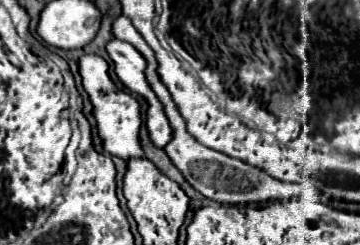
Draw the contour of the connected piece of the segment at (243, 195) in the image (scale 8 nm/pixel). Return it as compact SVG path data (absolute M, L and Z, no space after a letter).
M119 16L115 22L113 22L113 36L119 38L119 40L125 40L125 42L131 42L141 54L145 54L147 58L147 82L151 84L151 88L155 90L157 98L163 102L165 106L165 114L171 122L171 128L175 132L171 144L167 144L165 152L169 154L169 158L173 160L173 164L183 172L183 176L187 178L187 182L199 190L203 196L211 198L211 200L217 200L217 202L225 202L225 204L265 204L265 202L281 202L281 200L293 200L299 196L299 190L297 190L297 184L291 184L291 182L281 182L281 180L275 180L273 176L269 176L265 170L261 168L255 168L247 162L241 162L237 158L231 158L223 152L215 152L215 150L209 150L205 146L201 146L189 132L187 132L187 124L185 124L185 118L179 114L169 90L163 86L159 74L157 74L157 58L155 58L155 52L151 50L151 46L141 38L141 34L135 30L135 26L131 24L129 18L125 16Z

